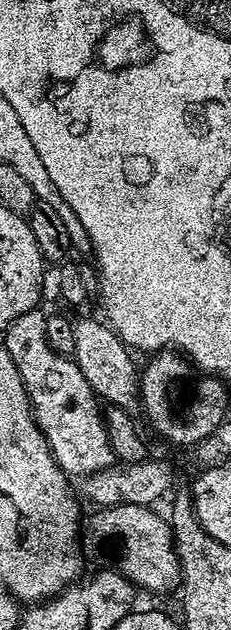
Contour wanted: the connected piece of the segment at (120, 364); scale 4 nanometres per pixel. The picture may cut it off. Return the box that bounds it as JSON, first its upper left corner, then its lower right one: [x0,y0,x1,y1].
[72,317,141,414]

